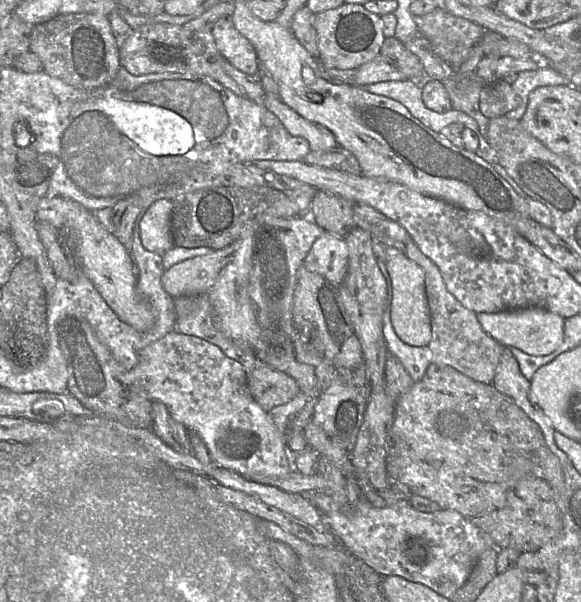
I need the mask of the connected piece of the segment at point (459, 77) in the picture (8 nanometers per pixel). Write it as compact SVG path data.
M455 71L442 82L449 95L451 107L472 117L482 136L486 137L490 119L479 108L480 92L486 85L485 81L473 72Z

